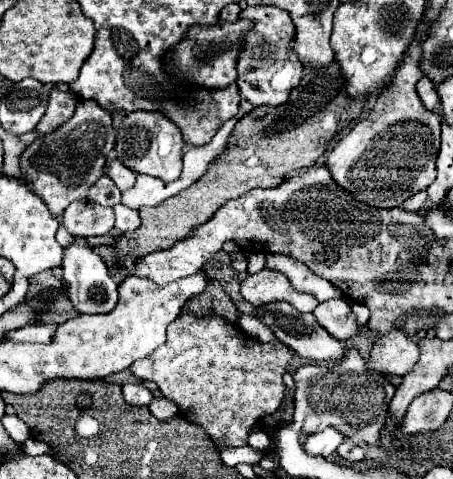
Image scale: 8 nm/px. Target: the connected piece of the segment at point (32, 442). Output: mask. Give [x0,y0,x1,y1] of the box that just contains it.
[22,438,52,456]

